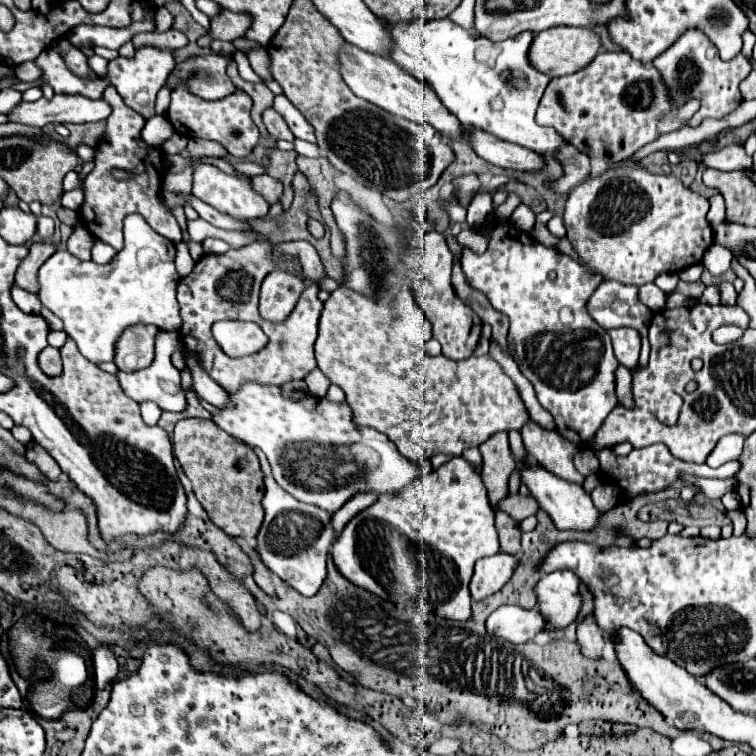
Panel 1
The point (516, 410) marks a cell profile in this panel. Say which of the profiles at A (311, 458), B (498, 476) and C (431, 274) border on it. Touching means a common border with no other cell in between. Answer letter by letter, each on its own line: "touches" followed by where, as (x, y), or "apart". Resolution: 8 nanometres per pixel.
A: touches (378, 431)
B: touches (492, 435)
C: touches (455, 359)

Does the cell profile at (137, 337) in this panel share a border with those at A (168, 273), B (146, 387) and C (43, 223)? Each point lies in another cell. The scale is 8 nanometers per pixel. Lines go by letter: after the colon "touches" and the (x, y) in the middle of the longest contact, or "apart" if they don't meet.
A: touches (128, 328)
B: touches (150, 362)
C: apart

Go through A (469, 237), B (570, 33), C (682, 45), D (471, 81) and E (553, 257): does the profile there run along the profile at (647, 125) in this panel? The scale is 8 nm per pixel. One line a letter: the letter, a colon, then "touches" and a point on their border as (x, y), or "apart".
A: apart
B: touches (579, 69)
C: touches (669, 98)
D: touches (544, 124)
E: apart

